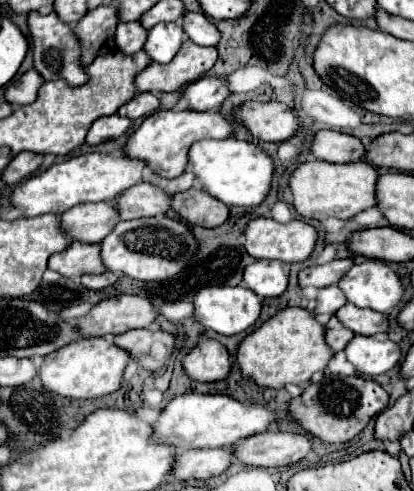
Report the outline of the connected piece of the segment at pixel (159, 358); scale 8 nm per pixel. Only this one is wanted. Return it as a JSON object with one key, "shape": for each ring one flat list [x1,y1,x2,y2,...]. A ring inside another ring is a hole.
{"shape":[[141,328,129,330,125,334,115,336,115,344,125,348,133,360,137,360,143,368,157,370,175,350,175,336,163,332,159,328]]}

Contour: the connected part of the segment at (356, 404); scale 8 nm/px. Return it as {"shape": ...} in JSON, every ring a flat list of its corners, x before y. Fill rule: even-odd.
{"shape":[[325,376,305,388,299,398,291,400,291,416,313,436,325,442,349,442,353,440,367,422,383,412,389,404,389,394,375,382,361,376]]}

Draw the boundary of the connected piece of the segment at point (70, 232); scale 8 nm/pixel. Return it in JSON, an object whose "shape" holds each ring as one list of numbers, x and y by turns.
{"shape":[[95,202,95,204,79,204,61,214,63,230,69,238,79,242,97,244,103,242,103,236,115,228,119,222,119,212,113,202]]}

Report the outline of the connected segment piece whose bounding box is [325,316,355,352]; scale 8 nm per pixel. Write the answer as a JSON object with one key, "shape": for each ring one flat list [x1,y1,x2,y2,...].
{"shape":[[333,316,329,322,327,322,327,326,325,326,325,336,327,336,327,344,335,350,335,352,339,352,339,350,343,350,347,344,349,344,349,340,355,336,349,328,343,328,343,324,339,324,339,320]]}

